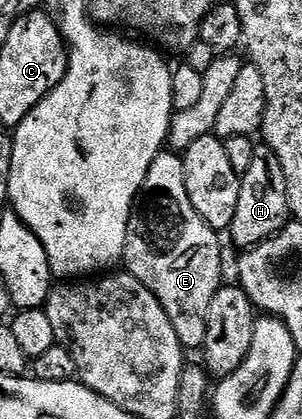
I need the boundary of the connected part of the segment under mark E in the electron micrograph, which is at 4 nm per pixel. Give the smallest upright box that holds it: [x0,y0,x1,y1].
[122,150,224,350]

